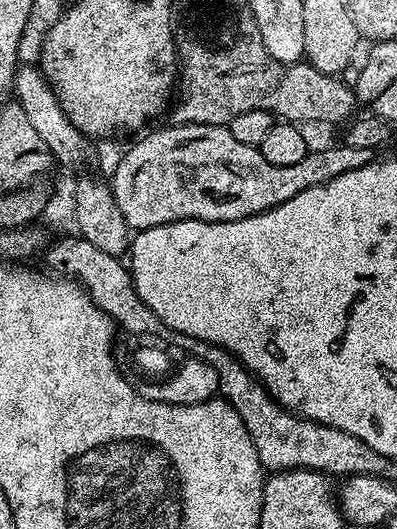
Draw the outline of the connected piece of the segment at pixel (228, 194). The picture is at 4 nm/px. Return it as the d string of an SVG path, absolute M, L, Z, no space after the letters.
M168 124L162 130L150 129L146 138L141 138L121 159L113 170L111 189L115 196L115 204L119 204L119 212L123 212L123 220L127 220L130 231L136 232L147 228L159 228L159 224L182 222L188 218L204 222L230 222L243 220L253 214L262 214L287 200L291 196L299 196L299 192L307 192L307 188L315 188L319 184L327 184L327 180L335 180L335 176L343 176L343 172L355 172L355 168L363 168L374 161L374 151L367 148L351 148L344 144L325 146L322 150L310 149L303 160L295 164L280 166L271 164L267 156L263 156L256 146L242 144L231 136L228 126L208 126L207 124Z

